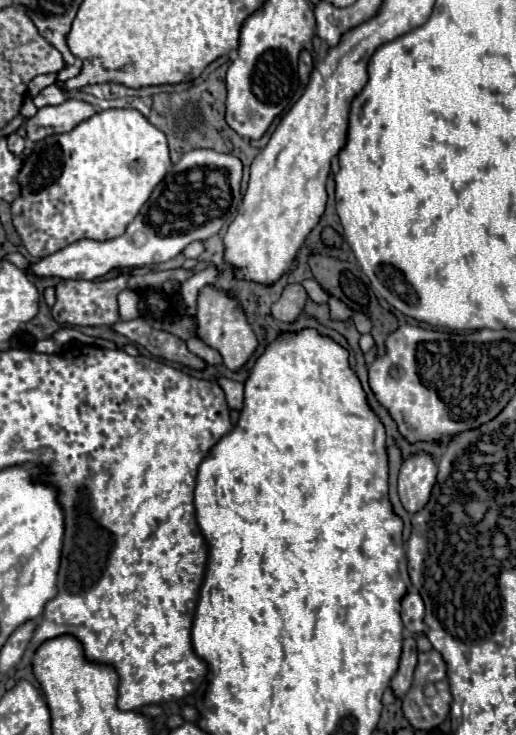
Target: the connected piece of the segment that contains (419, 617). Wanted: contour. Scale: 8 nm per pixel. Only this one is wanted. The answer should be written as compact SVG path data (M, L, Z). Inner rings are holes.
M408 592L402 598L402 622L406 632L410 634L426 634L428 628L424 624L424 602L418 592Z

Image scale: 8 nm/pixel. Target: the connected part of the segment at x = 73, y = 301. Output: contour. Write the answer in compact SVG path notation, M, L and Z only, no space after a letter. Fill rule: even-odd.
M126 276L114 280L64 280L56 288L56 304L52 316L60 324L72 326L114 326L120 320L116 296L126 288Z

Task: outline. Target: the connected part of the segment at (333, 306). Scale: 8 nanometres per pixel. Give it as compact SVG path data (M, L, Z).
M334 296L330 298L328 306L330 306L330 318L332 318L332 320L344 322L344 320L348 320L348 318L352 316L352 310L350 310L346 304L342 304L338 298L334 298Z

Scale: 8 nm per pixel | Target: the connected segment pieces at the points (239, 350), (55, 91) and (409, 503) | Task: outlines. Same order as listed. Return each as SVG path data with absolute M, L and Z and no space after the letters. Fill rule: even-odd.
M206 286L206 288L200 290L196 318L198 318L198 336L200 336L200 340L204 340L208 346L216 348L222 354L224 364L226 364L228 370L238 372L250 360L250 356L256 352L258 340L256 340L256 334L252 332L250 324L246 322L244 312L238 308L238 304L232 298L214 290L212 286Z
M48 86L48 88L44 88L44 90L34 98L34 104L36 104L36 108L44 108L44 106L58 106L58 104L62 104L62 102L66 102L66 100L68 100L68 96L64 94L62 88L58 88L58 86Z
M416 454L404 460L398 476L398 496L406 512L416 514L428 504L436 482L436 464L426 454Z

